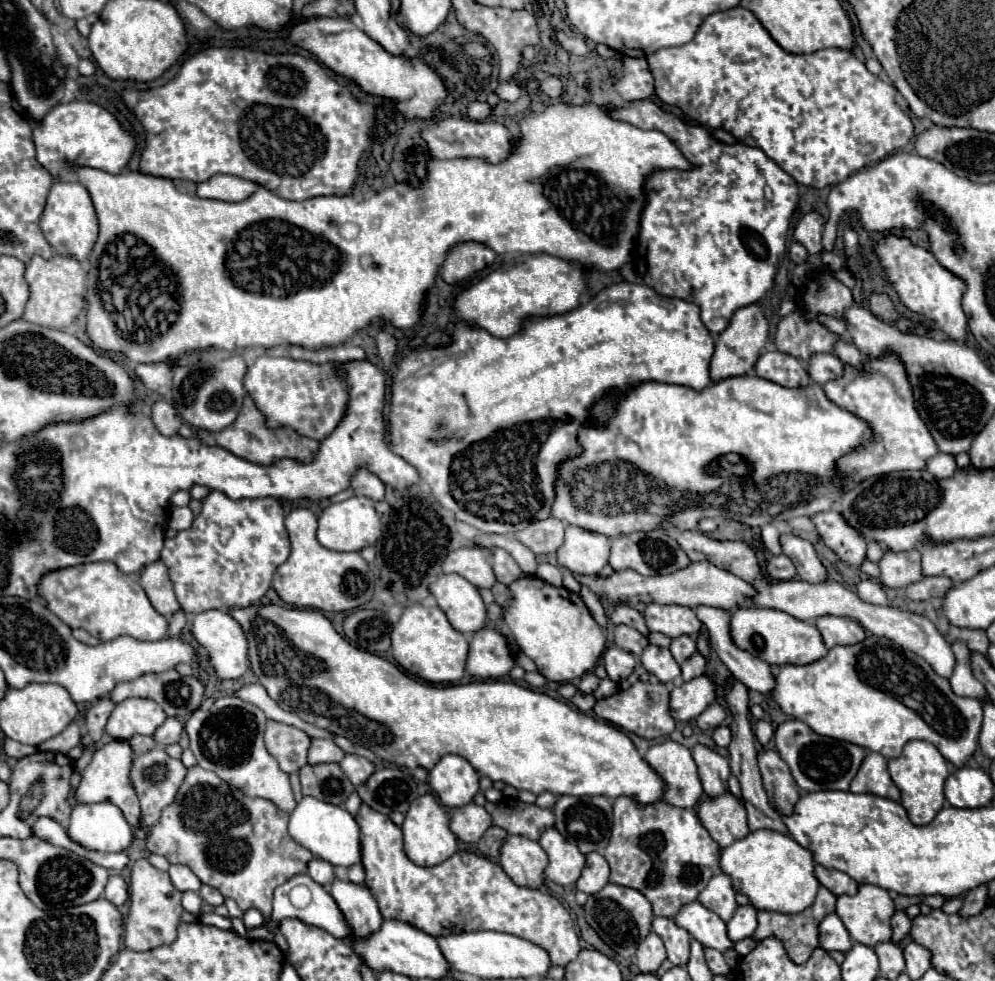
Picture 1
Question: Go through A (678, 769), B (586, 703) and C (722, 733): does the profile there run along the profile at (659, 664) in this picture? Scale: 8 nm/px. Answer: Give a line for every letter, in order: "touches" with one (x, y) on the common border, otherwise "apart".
A: apart
B: apart
C: apart

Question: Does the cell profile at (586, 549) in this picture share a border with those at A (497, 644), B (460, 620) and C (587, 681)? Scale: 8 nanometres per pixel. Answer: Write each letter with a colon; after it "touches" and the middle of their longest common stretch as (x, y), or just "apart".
A: apart
B: apart
C: apart

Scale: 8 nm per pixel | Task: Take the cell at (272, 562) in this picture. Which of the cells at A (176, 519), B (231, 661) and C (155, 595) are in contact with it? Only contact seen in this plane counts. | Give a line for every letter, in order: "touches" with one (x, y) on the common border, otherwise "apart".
A: touches (189, 527)
B: touches (211, 608)
C: touches (171, 582)

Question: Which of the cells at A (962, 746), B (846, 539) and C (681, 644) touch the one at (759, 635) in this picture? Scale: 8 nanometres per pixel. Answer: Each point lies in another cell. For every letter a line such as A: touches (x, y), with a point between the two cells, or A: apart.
A: touches (805, 663)
B: apart
C: apart

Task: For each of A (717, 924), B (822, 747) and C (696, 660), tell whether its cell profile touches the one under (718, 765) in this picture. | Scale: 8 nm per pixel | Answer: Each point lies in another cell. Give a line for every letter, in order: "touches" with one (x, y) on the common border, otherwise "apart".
A: apart
B: apart
C: apart

